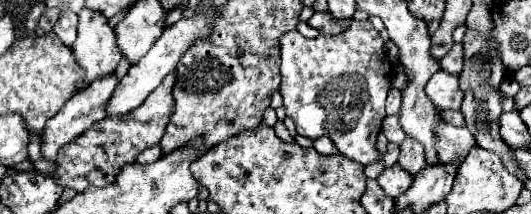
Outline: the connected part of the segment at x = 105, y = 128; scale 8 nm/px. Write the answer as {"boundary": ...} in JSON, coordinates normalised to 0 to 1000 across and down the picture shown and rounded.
{"boundary":[[[330,336],[311,355],[258,514],[239,542],[205,542],[190,570],[179,570],[156,636],[149,636],[149,654],[137,654],[126,673],[126,692],[115,692],[107,729],[107,794],[100,804],[104,850],[115,879],[137,879],[141,897],[156,897],[168,869],[194,879],[198,860],[213,860],[220,813],[232,794],[232,766],[254,766],[262,710],[303,654],[307,598],[322,542],[326,393]]]}

